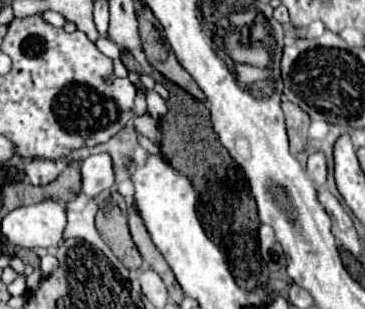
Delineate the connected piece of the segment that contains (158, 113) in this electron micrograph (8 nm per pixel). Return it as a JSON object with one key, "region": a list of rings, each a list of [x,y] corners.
{"region":[[[150,92],[146,96],[146,100],[148,100],[148,112],[150,112],[152,118],[158,120],[158,118],[162,118],[166,114],[166,102],[156,92]]]}

